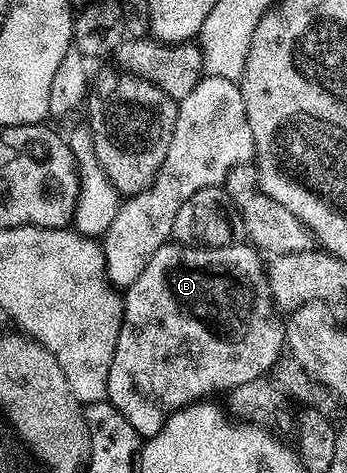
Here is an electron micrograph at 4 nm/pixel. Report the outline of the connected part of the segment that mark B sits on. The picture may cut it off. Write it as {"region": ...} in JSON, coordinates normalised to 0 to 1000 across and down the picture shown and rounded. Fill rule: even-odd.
{"region":[[[484,512],[473,520],[461,520],[461,529],[450,529],[450,537],[438,537],[427,562],[415,562],[415,571],[403,571],[403,588],[392,588],[392,596],[380,596],[375,607],[360,611],[352,638],[352,687],[346,706],[334,715],[323,774],[311,782],[305,846],[323,858],[334,858],[334,867],[346,867],[346,875],[357,875],[357,884],[369,884],[380,909],[392,909],[401,922],[412,926],[447,922],[499,871],[516,871],[522,863],[536,863],[548,854],[591,848],[597,841],[614,839],[605,837],[614,829],[651,833],[669,820],[703,816],[703,808],[758,801],[798,770],[818,744],[818,685],[810,674],[801,679],[804,662],[778,628],[772,575],[764,564],[755,569],[752,548],[758,550],[758,543],[709,512],[660,516],[643,524],[585,524]]]}

